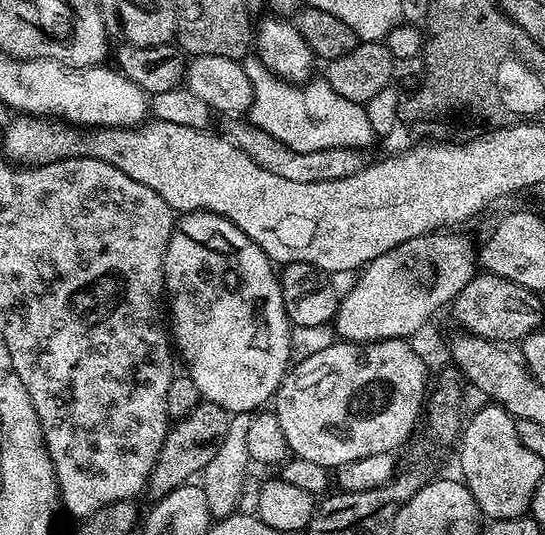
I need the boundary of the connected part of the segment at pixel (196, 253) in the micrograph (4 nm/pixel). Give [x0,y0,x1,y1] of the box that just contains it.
[163,211,293,413]

